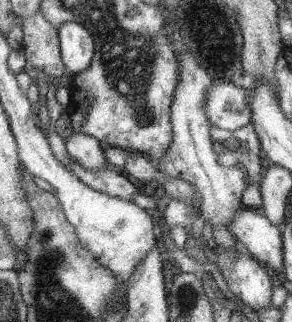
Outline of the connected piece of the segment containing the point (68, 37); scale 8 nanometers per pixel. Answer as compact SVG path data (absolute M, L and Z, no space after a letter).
M77 22L64 23L57 29L66 71L75 74L89 69L96 51L92 32Z

